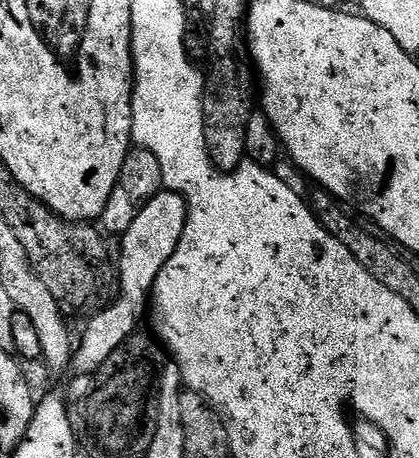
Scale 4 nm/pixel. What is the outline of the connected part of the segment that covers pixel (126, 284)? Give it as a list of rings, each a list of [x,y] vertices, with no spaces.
[[[161,192],[156,198],[142,203],[136,210],[139,211],[136,212],[135,219],[128,224],[127,231],[123,234],[123,243],[119,246],[119,290],[123,295],[108,310],[99,310],[88,320],[87,327],[83,330],[83,339],[80,342],[78,339],[73,350],[73,370],[84,376],[90,376],[99,370],[101,364],[105,364],[105,360],[109,360],[109,356],[113,356],[113,352],[117,352],[117,348],[121,348],[121,344],[125,344],[125,340],[140,329],[139,316],[146,304],[148,307],[157,276],[161,272],[161,268],[165,268],[165,264],[169,264],[169,256],[173,256],[173,252],[177,252],[177,248],[181,244],[181,236],[185,232],[187,202],[178,192]]]

